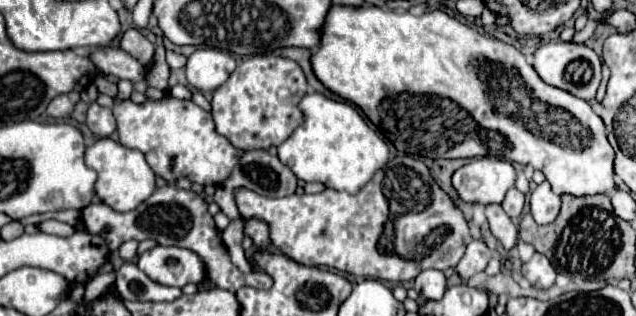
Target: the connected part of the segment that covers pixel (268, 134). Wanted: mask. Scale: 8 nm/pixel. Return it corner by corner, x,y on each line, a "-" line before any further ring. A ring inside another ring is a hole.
254,55
244,59
230,79
214,91
212,97
212,117
216,123
218,133
230,139
230,143
238,149
252,151
252,149
268,149
272,145
280,145
290,137
290,133
302,123
302,113
298,109
298,101
306,95
306,77
300,65
292,59
276,57
276,55

